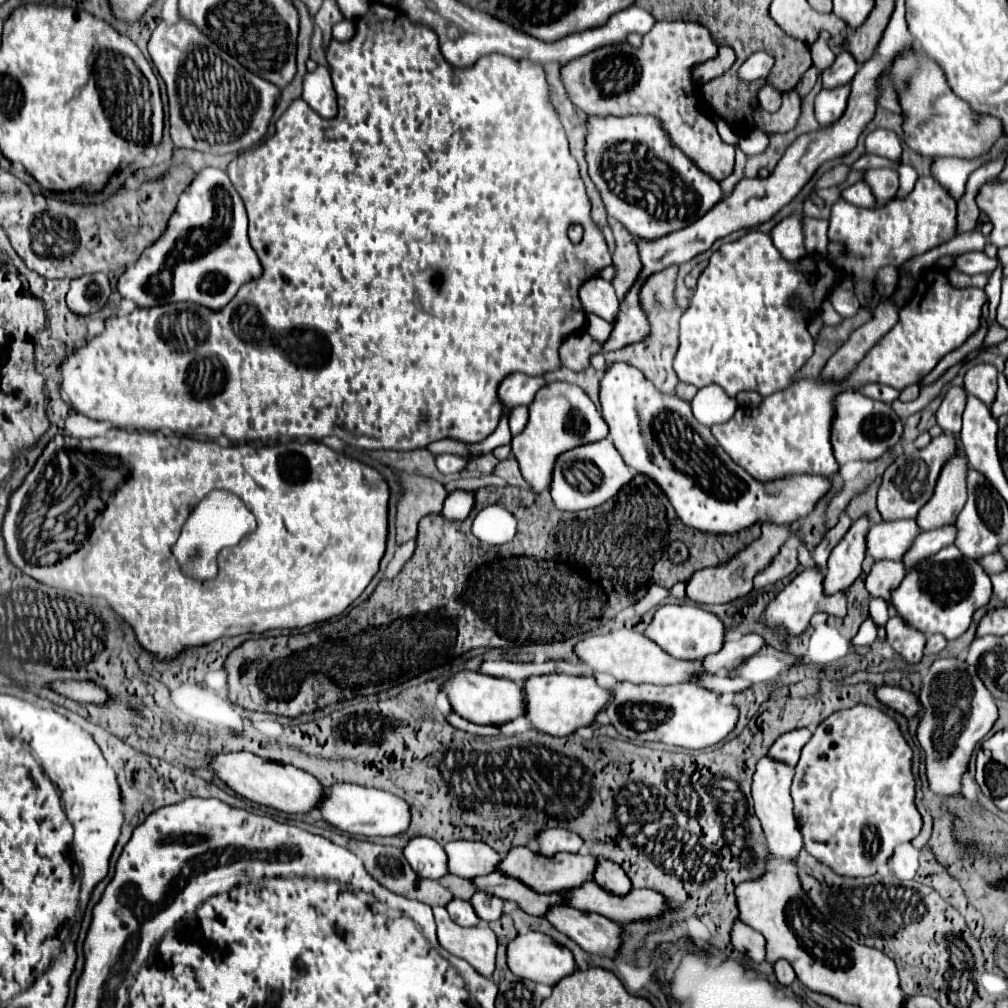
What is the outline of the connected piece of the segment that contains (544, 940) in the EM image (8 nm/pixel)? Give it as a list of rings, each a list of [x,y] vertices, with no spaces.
[[[527,932],[527,934],[521,934],[515,940],[511,940],[507,946],[507,966],[519,978],[533,980],[533,982],[547,984],[547,986],[555,986],[555,982],[573,974],[573,970],[575,970],[573,954],[565,946],[553,942],[547,934],[541,934],[541,932]]]

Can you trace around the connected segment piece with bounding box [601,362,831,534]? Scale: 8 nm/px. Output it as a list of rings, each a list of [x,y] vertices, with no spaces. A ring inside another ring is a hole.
[[[617,362],[607,368],[601,380],[601,404],[603,404],[603,418],[609,426],[609,438],[615,444],[617,452],[623,456],[625,464],[633,468],[637,474],[647,476],[653,480],[659,490],[669,498],[675,514],[681,518],[685,526],[691,526],[701,532],[709,534],[735,534],[753,524],[793,524],[799,518],[805,518],[815,502],[831,488],[829,480],[821,476],[793,476],[785,480],[775,480],[761,484],[753,476],[749,476],[741,466],[737,466],[729,454],[719,446],[713,438],[711,430],[699,424],[691,412],[691,404],[675,394],[663,394],[653,388],[651,382],[633,366],[625,362]]]

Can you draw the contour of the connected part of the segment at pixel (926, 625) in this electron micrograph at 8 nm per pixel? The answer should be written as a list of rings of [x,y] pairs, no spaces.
[[[947,546],[943,548],[941,552],[937,552],[933,558],[927,558],[923,562],[919,562],[905,578],[903,582],[899,584],[897,590],[891,592],[891,606],[893,610],[905,618],[907,624],[911,624],[913,628],[921,630],[925,636],[931,636],[931,634],[943,634],[947,640],[955,640],[959,638],[971,624],[971,618],[973,618],[973,612],[987,606],[991,600],[991,580],[989,576],[985,574],[985,570],[979,566],[977,560],[971,560],[971,558],[965,558],[961,554],[961,550],[957,546]]]

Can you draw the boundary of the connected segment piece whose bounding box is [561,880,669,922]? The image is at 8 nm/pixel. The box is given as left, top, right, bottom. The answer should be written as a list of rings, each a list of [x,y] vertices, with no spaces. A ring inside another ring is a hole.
[[[593,880],[585,882],[585,886],[577,886],[577,890],[565,890],[561,894],[563,898],[567,898],[565,906],[585,912],[597,912],[617,922],[633,922],[639,918],[659,916],[669,908],[665,898],[655,890],[643,888],[631,890],[625,896],[617,896],[601,890],[601,886],[597,886]]]

